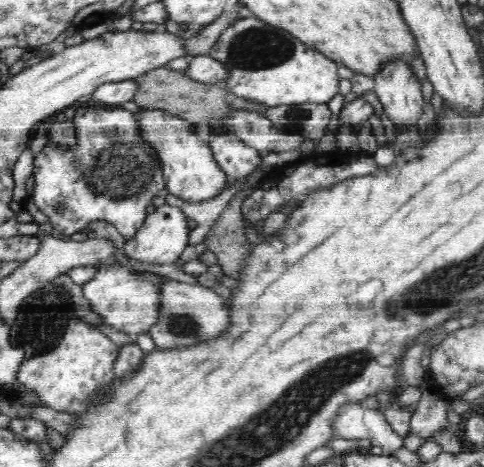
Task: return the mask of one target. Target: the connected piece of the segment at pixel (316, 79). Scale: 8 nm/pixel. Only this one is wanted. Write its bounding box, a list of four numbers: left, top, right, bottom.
[209,17,338,107]

